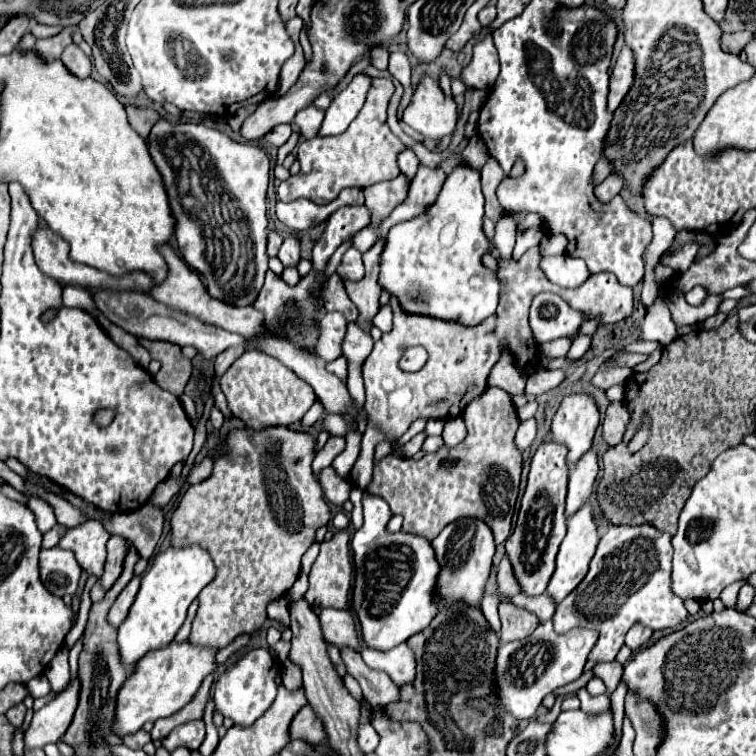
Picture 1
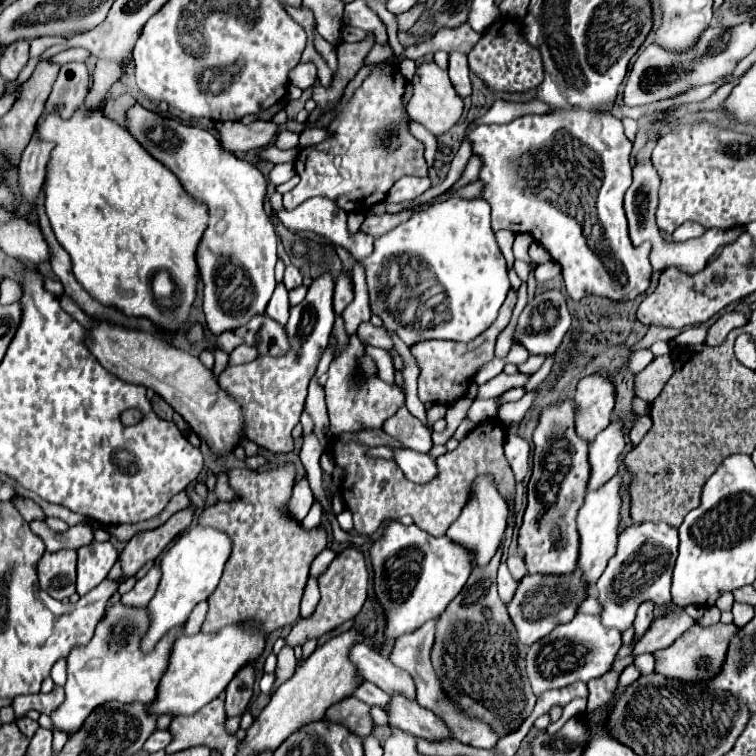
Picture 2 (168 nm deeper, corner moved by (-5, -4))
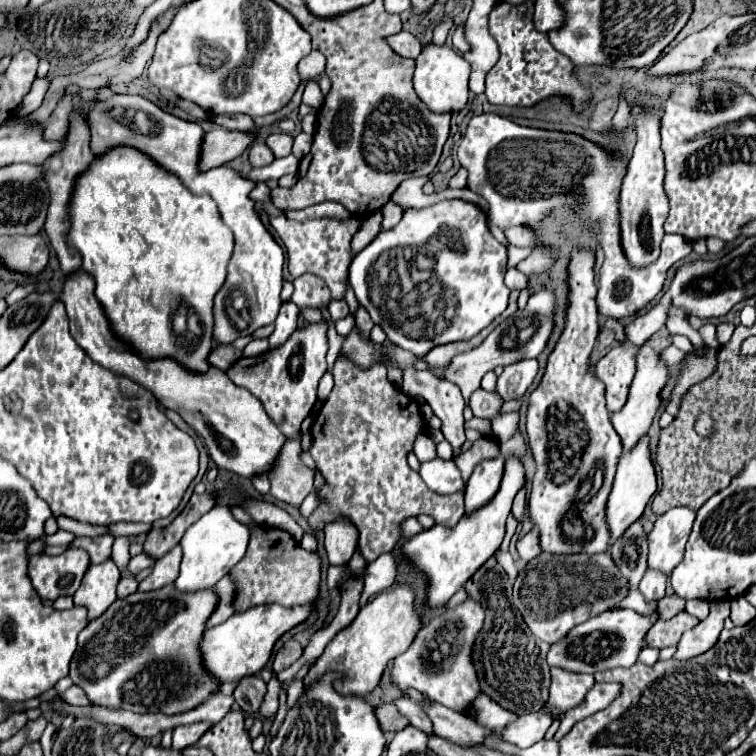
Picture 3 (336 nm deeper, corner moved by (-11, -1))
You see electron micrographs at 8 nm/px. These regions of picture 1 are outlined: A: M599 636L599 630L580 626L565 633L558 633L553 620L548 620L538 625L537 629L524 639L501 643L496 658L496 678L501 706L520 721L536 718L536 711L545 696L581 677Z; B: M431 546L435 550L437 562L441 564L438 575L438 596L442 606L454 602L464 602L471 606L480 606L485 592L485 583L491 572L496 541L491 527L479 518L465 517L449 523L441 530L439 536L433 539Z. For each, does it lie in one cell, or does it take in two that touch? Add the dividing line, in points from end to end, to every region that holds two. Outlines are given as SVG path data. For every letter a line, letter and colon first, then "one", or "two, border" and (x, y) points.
A: one
B: one

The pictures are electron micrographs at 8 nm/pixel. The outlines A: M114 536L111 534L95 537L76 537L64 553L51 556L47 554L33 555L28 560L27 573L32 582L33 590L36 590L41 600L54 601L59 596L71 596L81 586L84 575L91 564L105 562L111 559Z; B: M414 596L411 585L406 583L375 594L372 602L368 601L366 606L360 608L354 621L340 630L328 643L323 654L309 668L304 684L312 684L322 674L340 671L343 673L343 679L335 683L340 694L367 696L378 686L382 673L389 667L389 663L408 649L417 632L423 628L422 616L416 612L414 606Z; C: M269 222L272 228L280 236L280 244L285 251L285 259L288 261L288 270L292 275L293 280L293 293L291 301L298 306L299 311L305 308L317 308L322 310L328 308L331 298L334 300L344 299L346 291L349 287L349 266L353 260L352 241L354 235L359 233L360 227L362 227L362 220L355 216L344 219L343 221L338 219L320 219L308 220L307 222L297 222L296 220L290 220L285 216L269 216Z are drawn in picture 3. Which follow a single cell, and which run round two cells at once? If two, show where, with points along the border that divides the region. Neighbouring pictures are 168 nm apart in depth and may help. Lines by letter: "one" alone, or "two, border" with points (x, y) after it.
A: two, border (70, 546), (81, 547), (87, 553), (91, 563)
B: one
C: two, border (295, 278), (303, 273), (314, 273), (324, 282), (331, 297)

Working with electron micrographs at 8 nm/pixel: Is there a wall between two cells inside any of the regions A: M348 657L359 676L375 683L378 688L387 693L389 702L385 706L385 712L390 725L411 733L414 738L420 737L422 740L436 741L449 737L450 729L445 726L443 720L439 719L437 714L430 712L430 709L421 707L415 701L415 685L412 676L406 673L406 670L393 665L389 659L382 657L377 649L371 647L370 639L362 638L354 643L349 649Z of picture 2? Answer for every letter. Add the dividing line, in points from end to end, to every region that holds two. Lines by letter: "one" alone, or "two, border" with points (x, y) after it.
A: two, border (388, 695), (391, 692), (399, 691), (414, 700)

